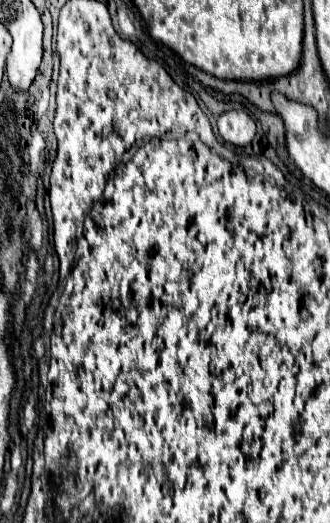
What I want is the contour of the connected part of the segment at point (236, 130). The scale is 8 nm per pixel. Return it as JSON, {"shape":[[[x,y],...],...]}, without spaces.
{"shape":[[[225,111],[217,117],[219,135],[237,147],[245,147],[255,137],[255,121],[243,111]]]}

